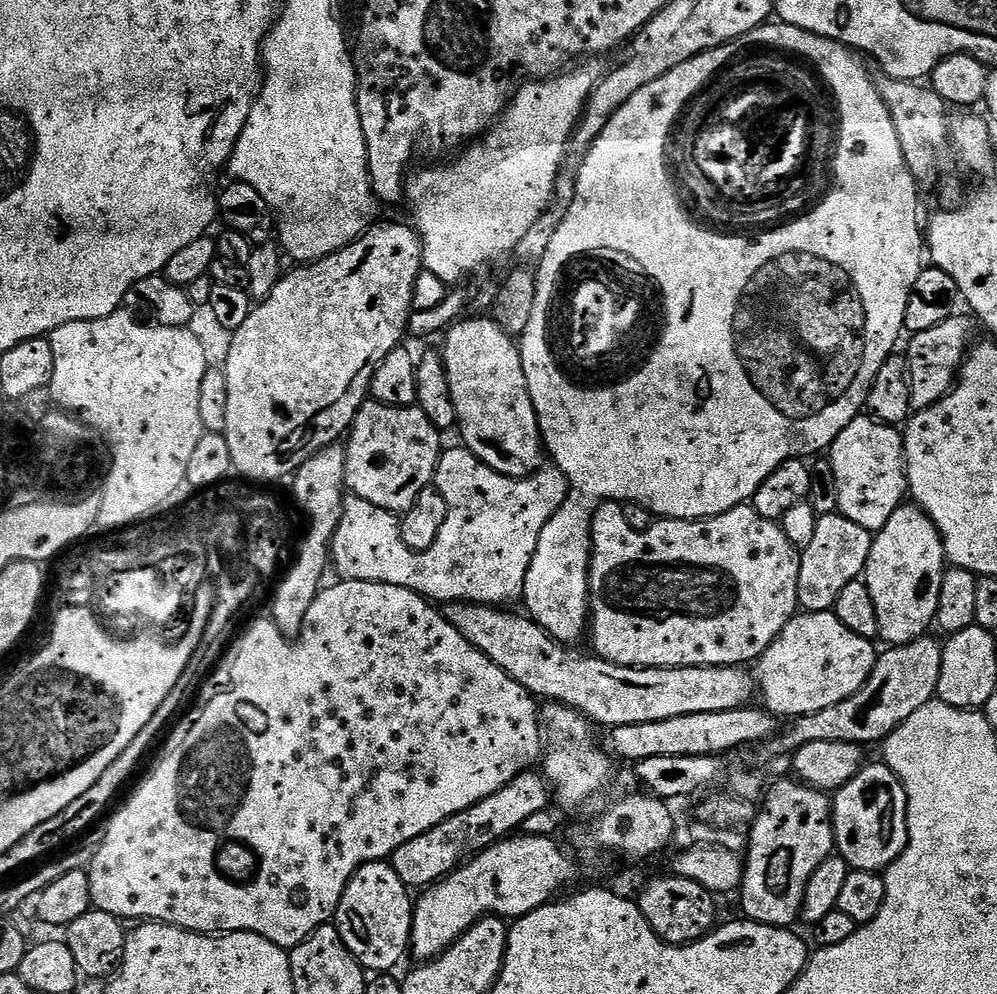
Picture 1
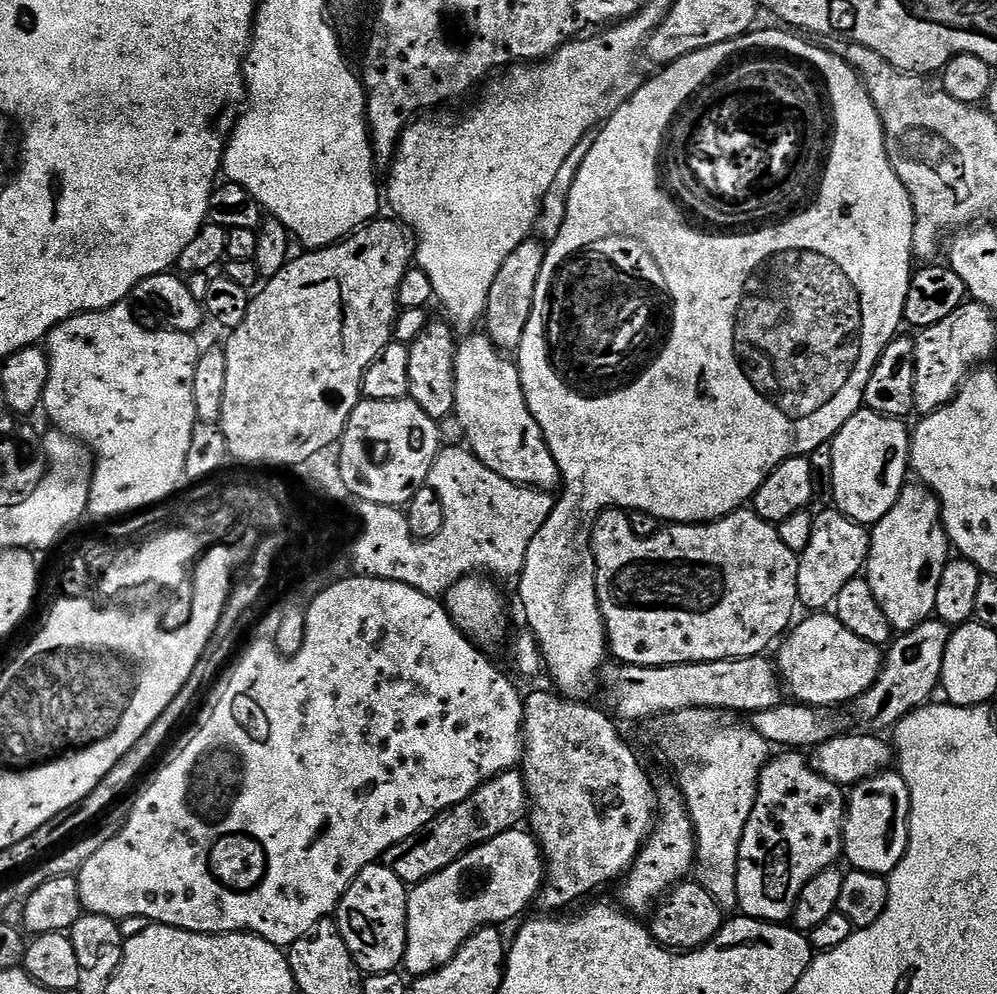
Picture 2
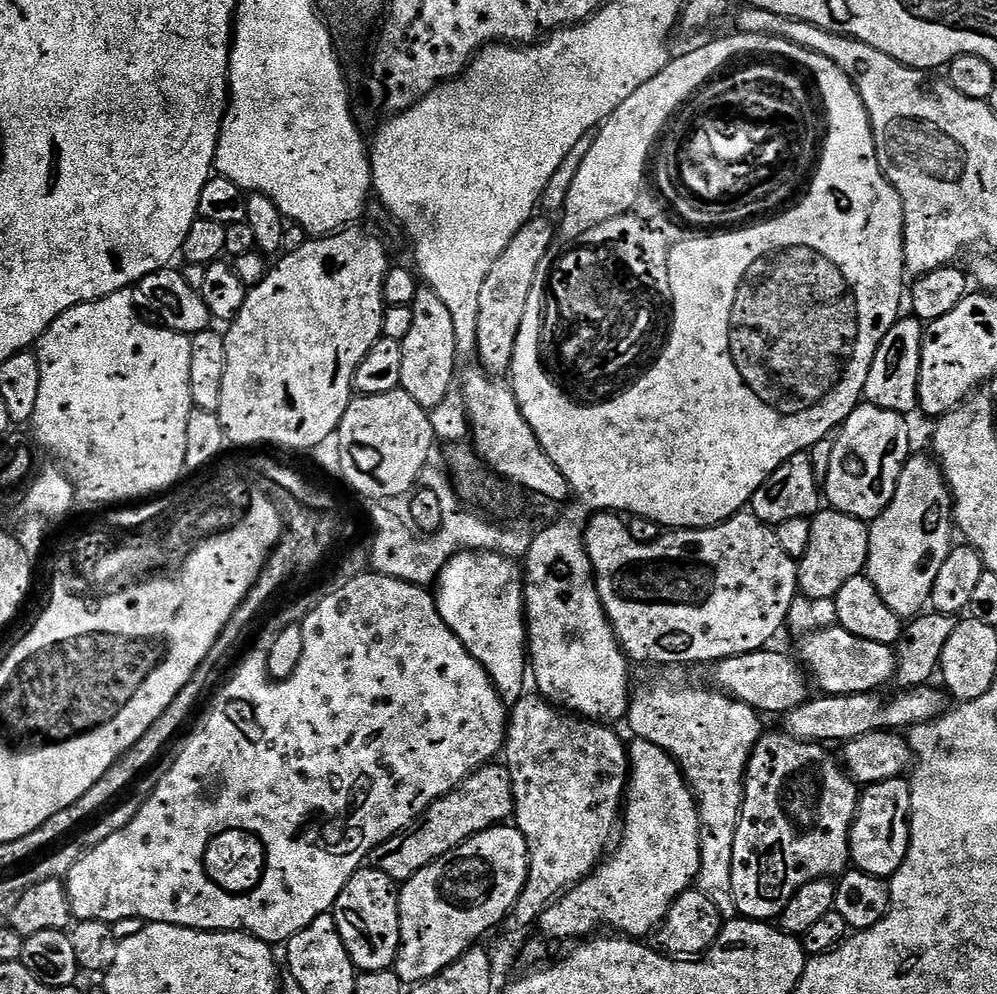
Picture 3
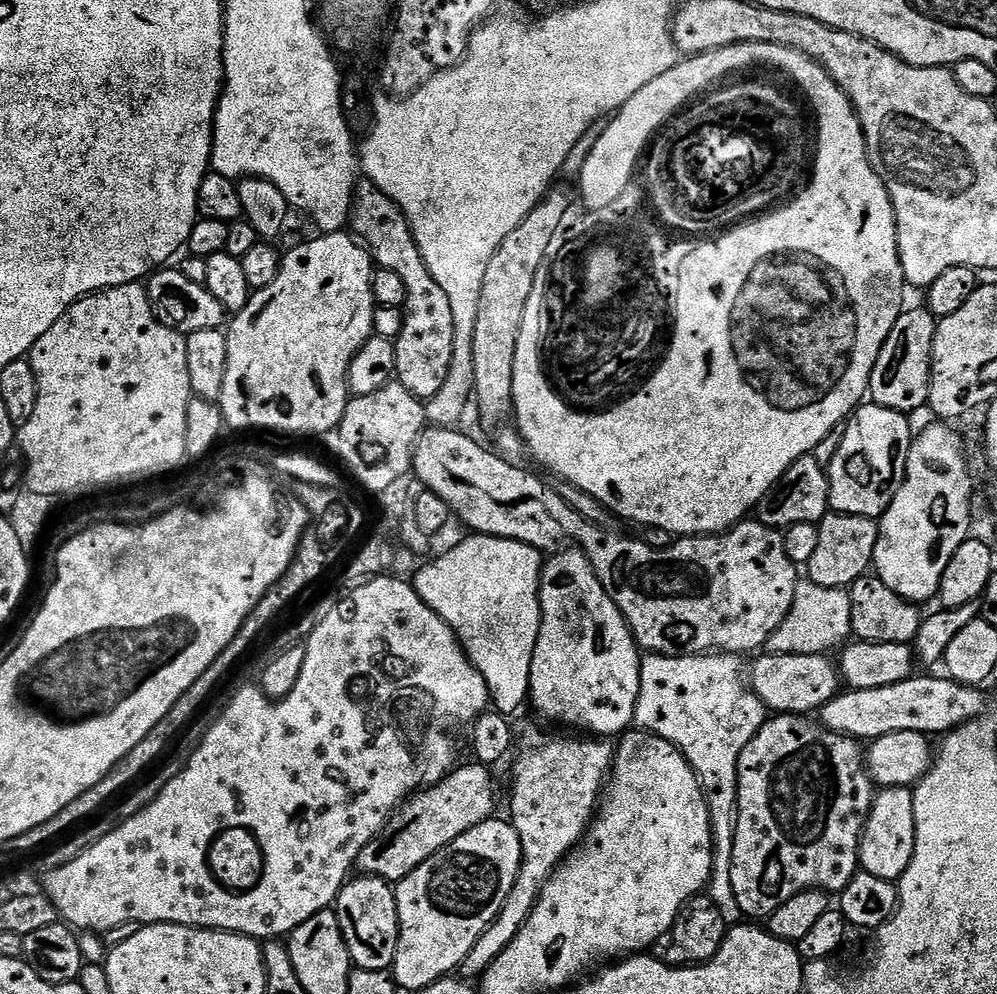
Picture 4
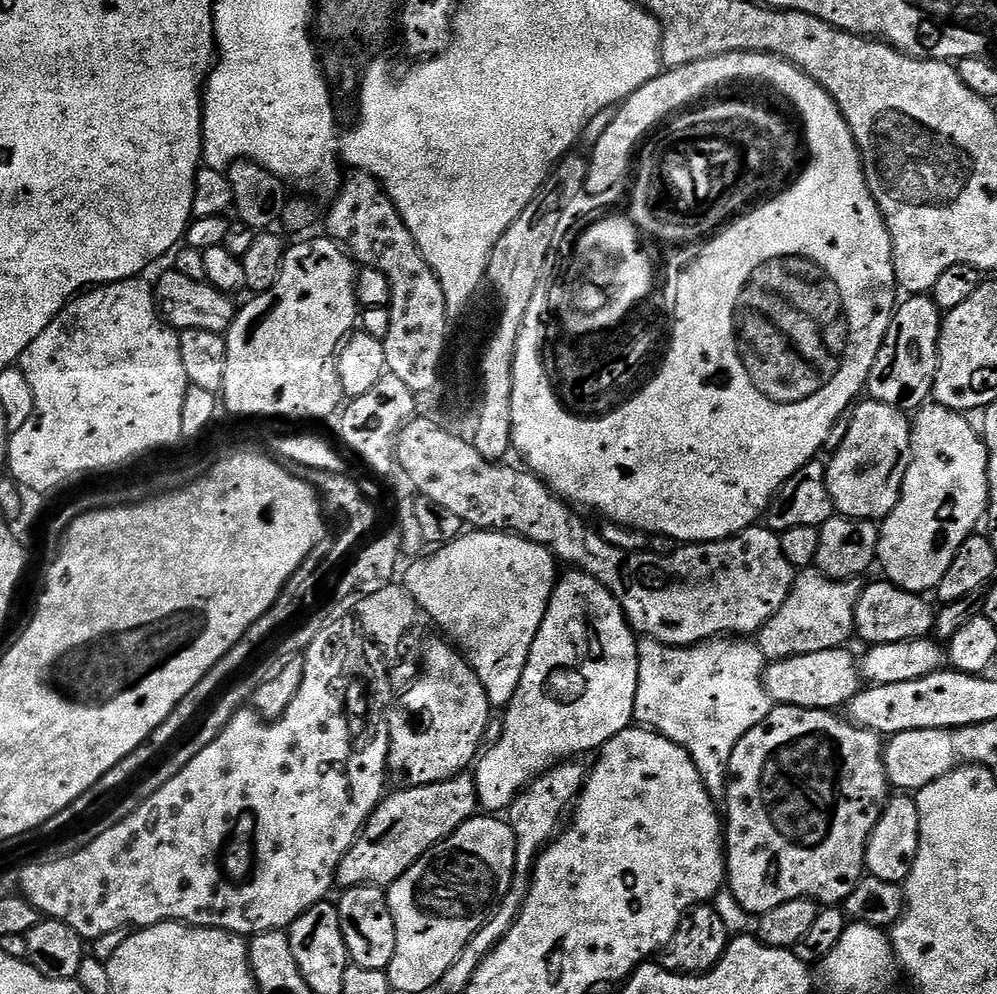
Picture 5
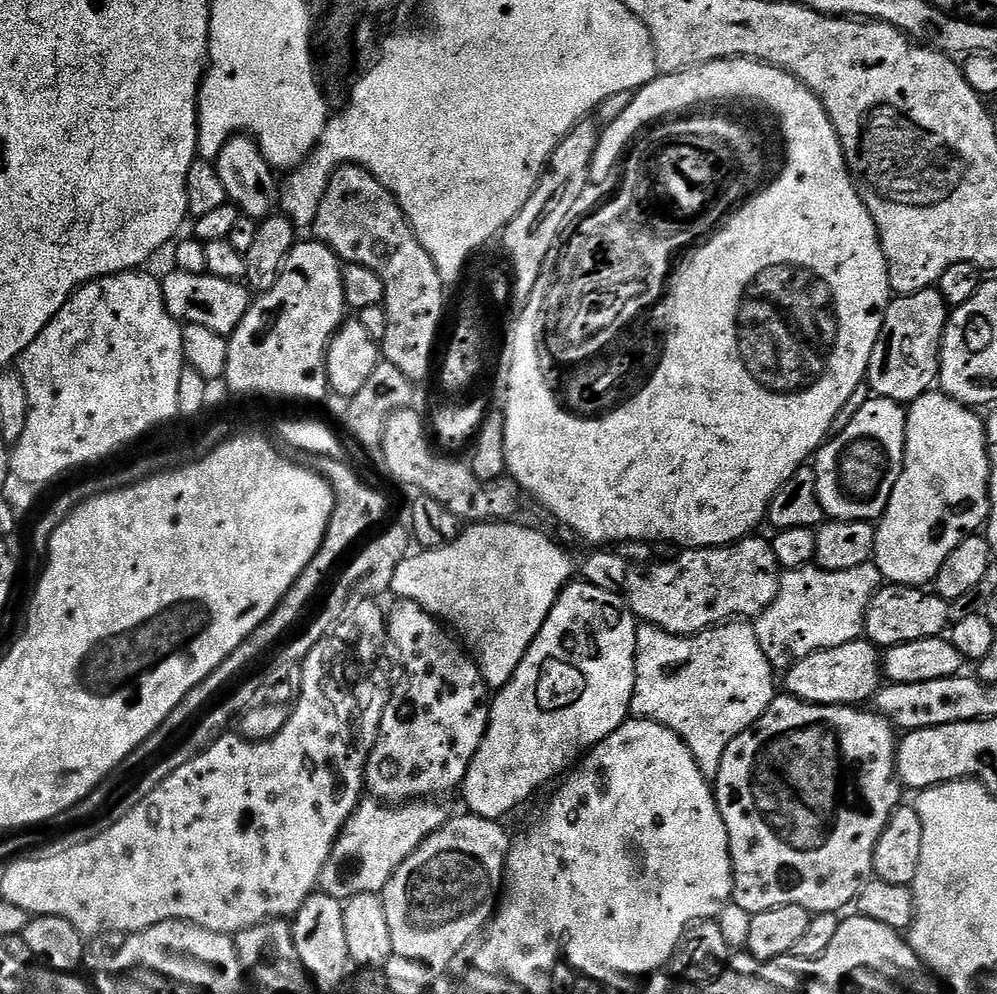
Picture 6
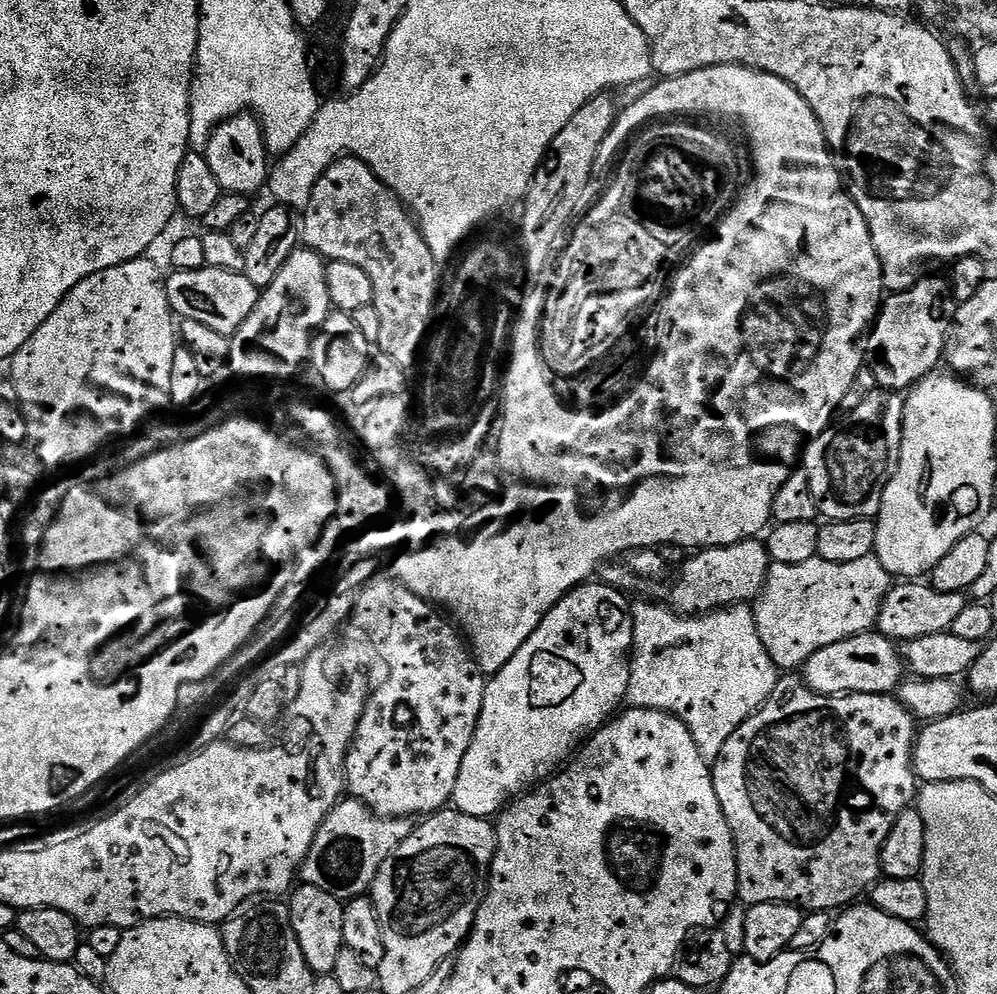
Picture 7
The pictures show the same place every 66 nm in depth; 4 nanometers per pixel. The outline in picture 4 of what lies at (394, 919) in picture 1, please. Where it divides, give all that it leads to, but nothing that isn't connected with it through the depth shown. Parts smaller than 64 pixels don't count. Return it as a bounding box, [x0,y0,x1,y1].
[334,874,400,971]

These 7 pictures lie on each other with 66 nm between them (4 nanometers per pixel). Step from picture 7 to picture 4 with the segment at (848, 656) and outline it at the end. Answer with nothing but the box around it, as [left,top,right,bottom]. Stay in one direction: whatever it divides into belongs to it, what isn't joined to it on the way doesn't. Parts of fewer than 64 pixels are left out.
[750,654,842,717]

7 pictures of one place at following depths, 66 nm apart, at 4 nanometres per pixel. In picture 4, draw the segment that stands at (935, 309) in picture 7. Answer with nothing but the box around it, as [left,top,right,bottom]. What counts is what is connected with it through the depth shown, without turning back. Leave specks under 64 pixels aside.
[868,307,938,414]

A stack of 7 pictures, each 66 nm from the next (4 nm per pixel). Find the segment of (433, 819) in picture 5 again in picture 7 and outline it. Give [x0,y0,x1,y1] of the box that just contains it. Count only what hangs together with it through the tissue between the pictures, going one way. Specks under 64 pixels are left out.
[299,799,413,902]

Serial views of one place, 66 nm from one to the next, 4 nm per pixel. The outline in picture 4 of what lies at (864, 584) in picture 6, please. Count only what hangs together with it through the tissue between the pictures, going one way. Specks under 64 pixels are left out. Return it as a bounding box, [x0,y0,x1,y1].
[766,578,851,656]

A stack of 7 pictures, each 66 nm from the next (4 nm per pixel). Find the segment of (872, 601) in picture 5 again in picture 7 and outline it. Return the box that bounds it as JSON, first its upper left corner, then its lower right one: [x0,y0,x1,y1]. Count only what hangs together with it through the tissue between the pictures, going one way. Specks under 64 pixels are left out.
[876,582,969,642]

